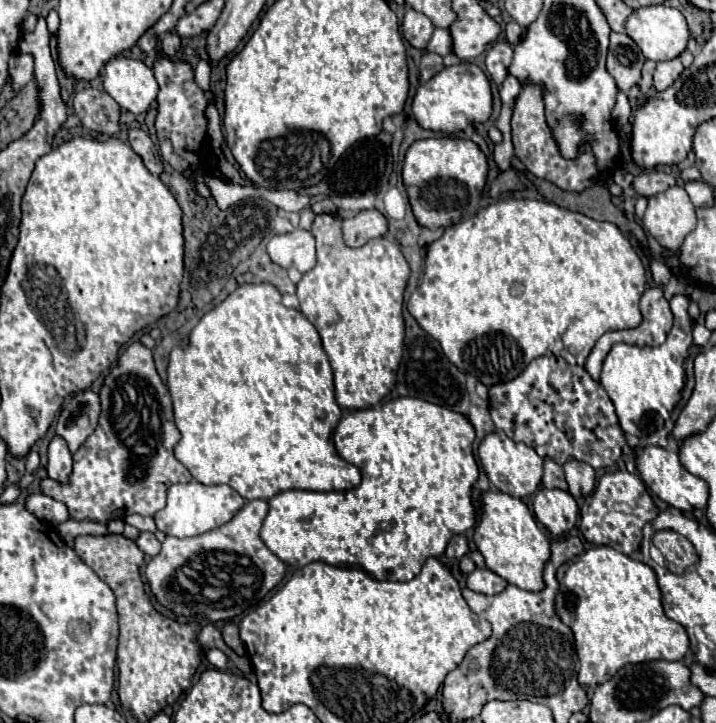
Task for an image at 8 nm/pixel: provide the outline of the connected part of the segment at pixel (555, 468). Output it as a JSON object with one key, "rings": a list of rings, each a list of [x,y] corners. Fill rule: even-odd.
{"rings":[[[546,458],[544,460],[544,478],[542,478],[544,488],[558,488],[558,490],[568,490],[568,484],[564,480],[564,470],[560,464],[554,460]]]}

